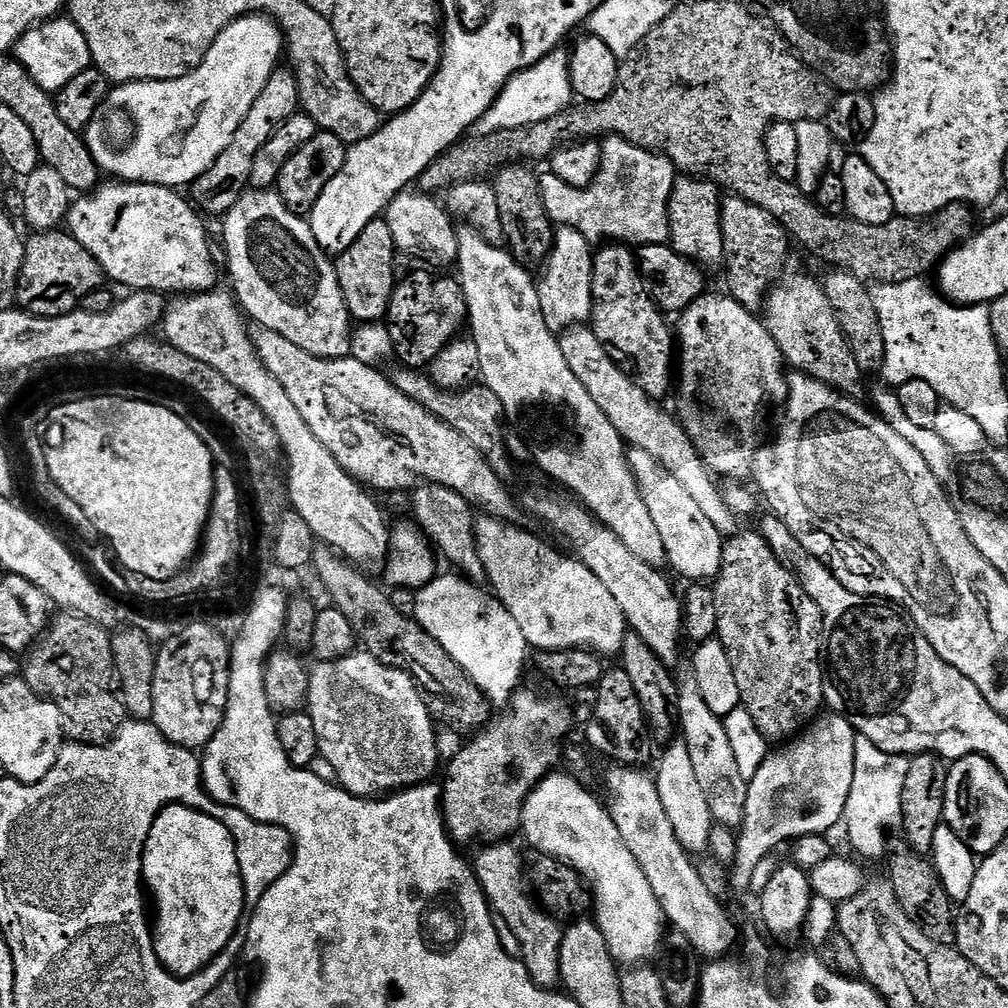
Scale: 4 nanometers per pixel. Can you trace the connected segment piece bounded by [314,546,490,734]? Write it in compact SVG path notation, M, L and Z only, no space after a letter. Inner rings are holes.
M324 546L315 553L314 569L320 575L320 580L324 583L326 591L332 595L331 603L342 614L346 614L346 622L349 629L357 641L360 640L365 649L371 652L378 660L391 664L394 668L401 668L412 677L416 687L426 697L429 712L441 725L445 724L448 728L453 728L456 732L468 732L475 734L489 723L490 715L488 709L490 704L481 692L480 688L468 677L467 673L455 664L450 654L446 652L428 633L419 627L415 619L407 618L388 601L388 596L376 584L371 584L360 572L355 572L353 565L347 559L341 558L332 548Z

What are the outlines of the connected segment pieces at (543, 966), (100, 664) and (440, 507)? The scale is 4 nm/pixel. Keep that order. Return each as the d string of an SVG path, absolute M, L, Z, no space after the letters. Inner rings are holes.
M496 842L484 846L474 861L477 882L495 919L496 931L500 941L509 949L517 948L518 959L529 972L529 978L541 989L555 989L560 978L560 938L562 928L543 907L528 897L524 886L524 864L520 856L511 848L511 843ZM512 947L512 948L511 948Z
M79 614L57 615L49 623L38 646L31 649L28 664L26 660L22 668L23 679L28 681L28 685L58 706L65 737L78 744L106 744L126 720L124 703L114 687L116 666L112 656L112 636L100 628L103 627L99 623L85 620Z
M427 482L421 483L411 493L411 496L412 508L416 511L417 522L415 521L415 523L422 529L423 535L434 545L435 551L441 557L444 555L454 567L461 568L470 579L483 581L485 579L484 567L476 549L476 525L474 515L472 516L473 509L469 502L454 490Z

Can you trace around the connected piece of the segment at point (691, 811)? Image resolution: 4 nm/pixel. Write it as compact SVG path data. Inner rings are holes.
M683 739L671 741L660 760L658 772L654 774L659 801L666 812L667 820L670 822L672 832L675 834L679 844L690 854L702 851L708 844L710 838L710 826L714 824L712 807L708 804L709 795L700 788L694 776L694 767L690 762L688 748Z

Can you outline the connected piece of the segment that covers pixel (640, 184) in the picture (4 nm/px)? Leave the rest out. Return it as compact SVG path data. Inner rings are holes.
M608 138L601 143L599 172L588 188L579 189L563 183L551 172L545 173L540 186L540 196L545 212L559 227L568 226L581 232L588 241L619 242L625 246L643 246L649 242L660 242L669 235L668 203L672 187L676 185L678 170L659 152L649 152L631 144L629 140Z

